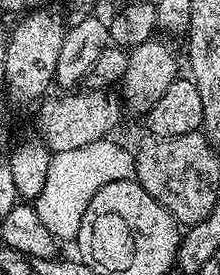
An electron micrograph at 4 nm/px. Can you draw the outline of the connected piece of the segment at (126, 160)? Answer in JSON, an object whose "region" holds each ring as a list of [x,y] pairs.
{"region":[[[113,140],[92,142],[83,148],[71,148],[71,152],[59,152],[50,157],[47,180],[43,184],[43,192],[39,192],[35,199],[35,209],[47,232],[51,232],[58,243],[72,243],[79,236],[83,212],[87,212],[87,204],[91,204],[99,188],[119,180],[132,182],[137,177],[134,151],[109,141]]]}

